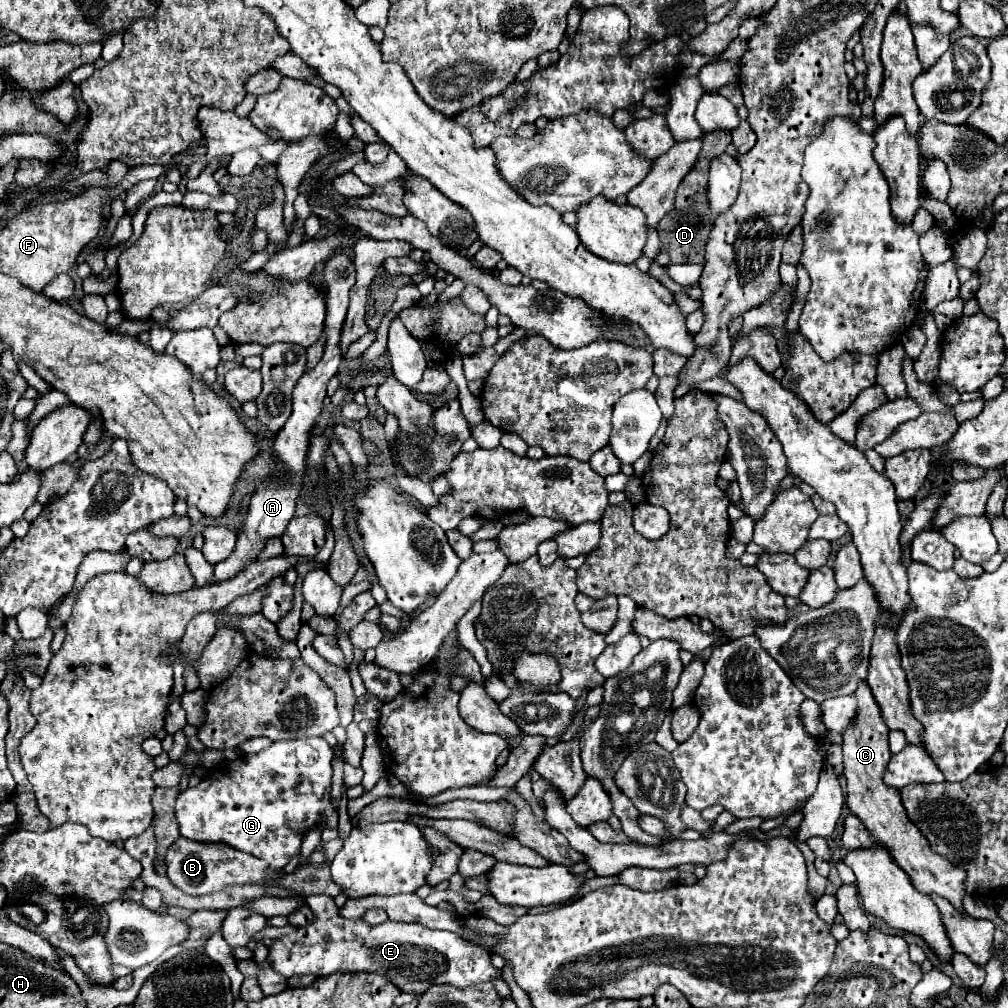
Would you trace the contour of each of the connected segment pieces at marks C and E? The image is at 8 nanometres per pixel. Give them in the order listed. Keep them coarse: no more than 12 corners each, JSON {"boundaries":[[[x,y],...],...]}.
{"boundaries":[[[866,682],[844,732],[846,804],[922,894],[964,912],[966,872],[884,784],[888,726]],[[338,914],[268,946],[282,976],[376,972],[402,992],[502,978],[458,934]]]}

